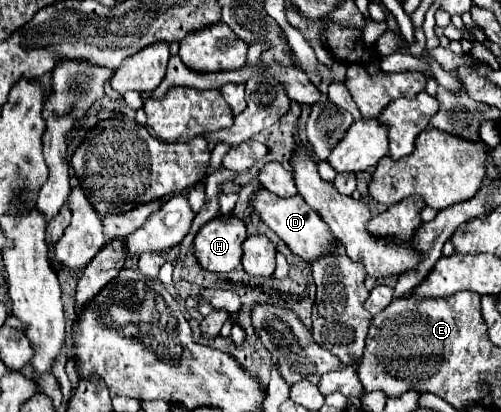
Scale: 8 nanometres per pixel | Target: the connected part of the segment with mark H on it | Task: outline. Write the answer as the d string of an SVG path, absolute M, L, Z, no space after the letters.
M222 215L206 225L194 237L194 255L202 269L222 273L232 271L242 259L242 241L246 239L244 223L234 215Z

